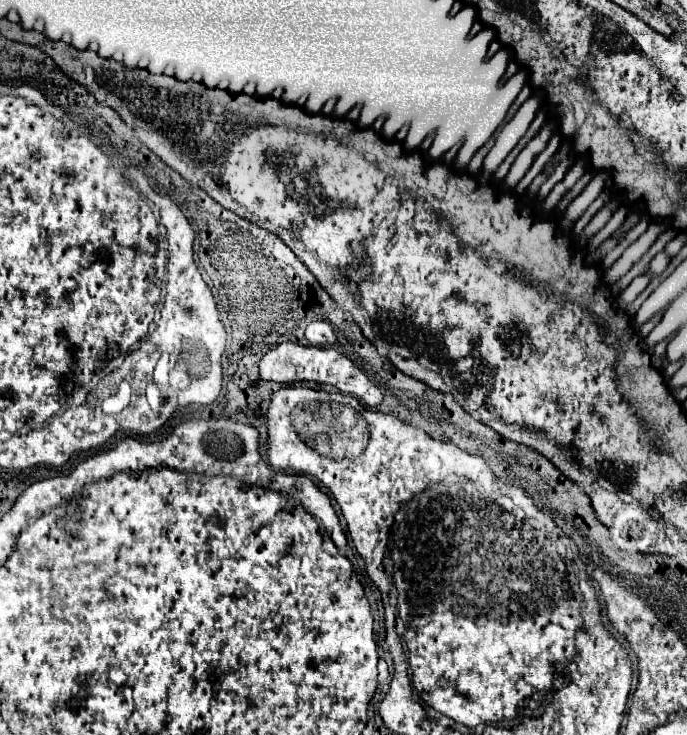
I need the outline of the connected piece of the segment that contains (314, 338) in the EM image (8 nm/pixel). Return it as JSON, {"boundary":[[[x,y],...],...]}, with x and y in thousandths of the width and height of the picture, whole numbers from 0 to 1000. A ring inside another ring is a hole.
{"boundary":[[[467,435],[467,438],[453,438],[444,449],[444,460],[450,463],[453,471],[464,471],[464,473],[482,473],[491,465],[488,449],[479,438]]]}

